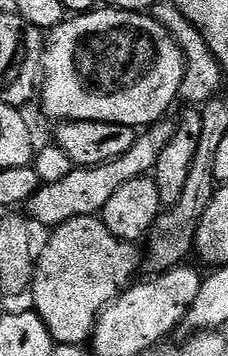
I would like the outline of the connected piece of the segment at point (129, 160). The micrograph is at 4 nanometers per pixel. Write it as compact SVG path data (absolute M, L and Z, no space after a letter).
M162 118L157 123L148 125L138 135L135 146L131 146L131 150L127 150L127 154L123 154L118 160L97 164L94 168L74 167L73 172L60 182L42 184L27 205L27 212L30 212L28 215L34 221L37 219L39 223L49 224L48 226L66 224L71 218L80 216L97 216L105 209L107 202L111 202L111 197L117 193L119 186L127 186L127 182L149 176L156 169L159 158L163 150L167 150L167 142L171 142L176 129L177 125L172 119L169 121L169 118Z

